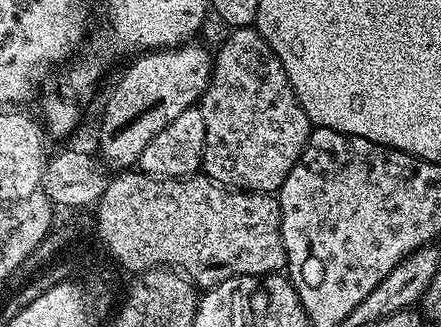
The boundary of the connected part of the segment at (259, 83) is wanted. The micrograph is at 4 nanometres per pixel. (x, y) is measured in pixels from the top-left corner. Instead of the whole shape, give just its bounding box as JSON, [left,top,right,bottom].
[200,27,312,193]

